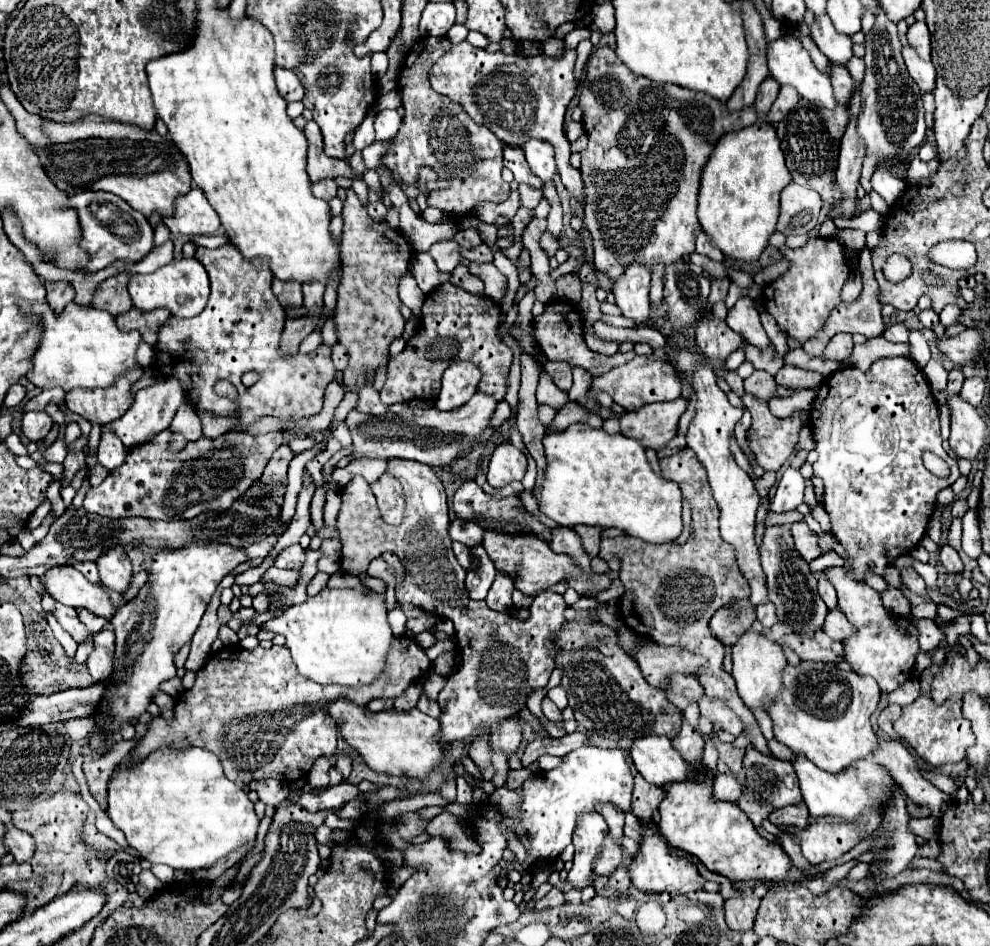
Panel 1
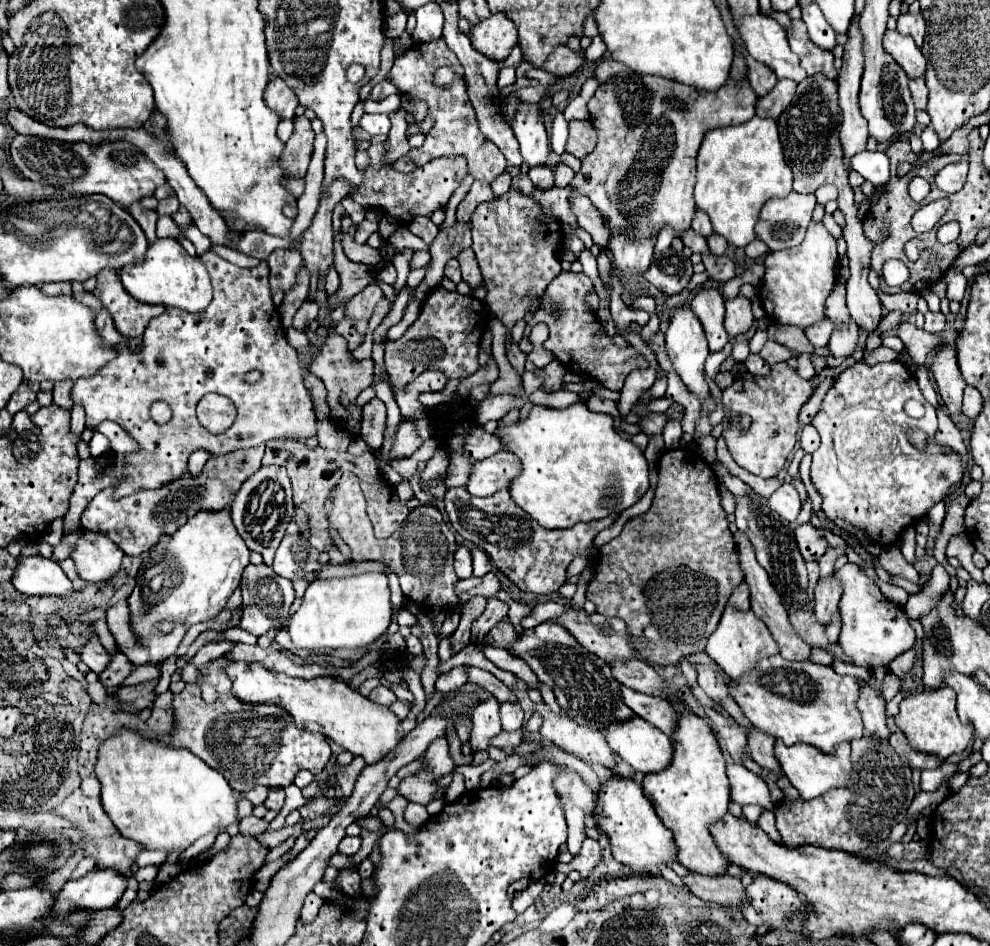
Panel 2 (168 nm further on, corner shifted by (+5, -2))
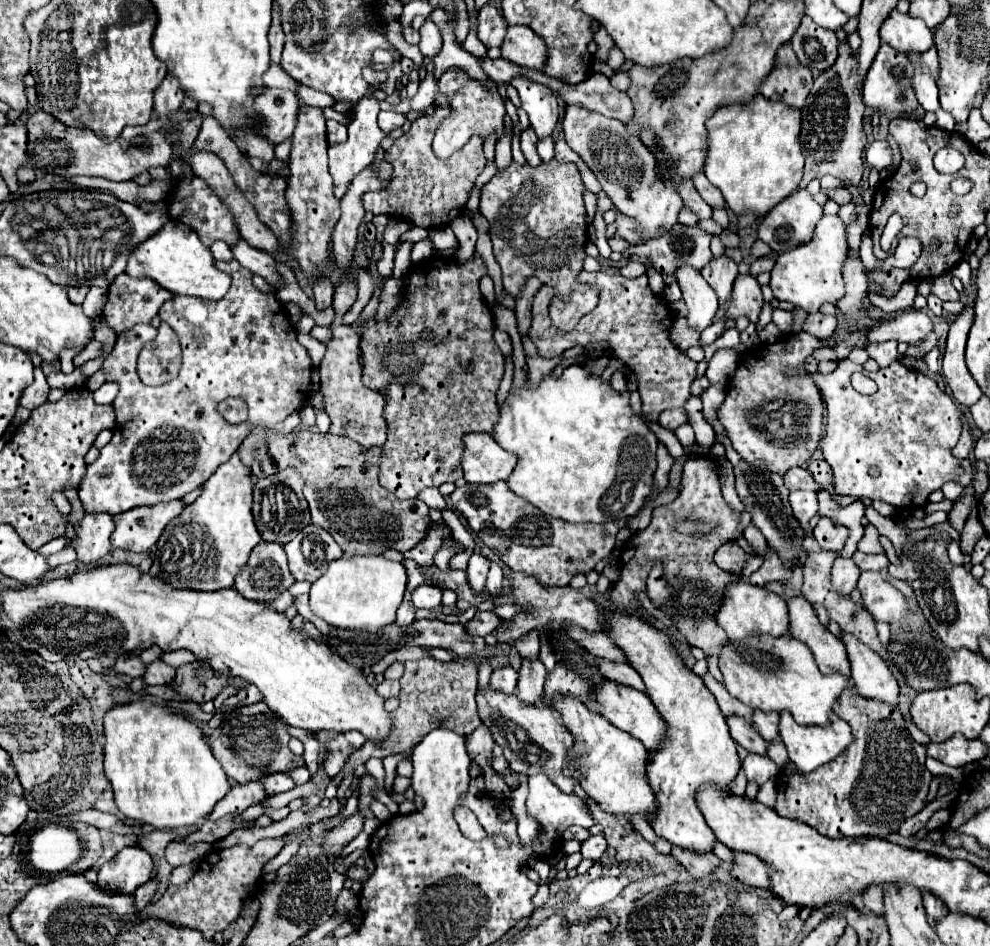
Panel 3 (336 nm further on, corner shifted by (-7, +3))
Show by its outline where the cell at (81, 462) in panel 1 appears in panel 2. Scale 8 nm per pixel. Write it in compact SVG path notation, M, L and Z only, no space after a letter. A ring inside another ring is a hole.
M73 405L71 409L71 431L81 435L85 429L85 409L81 405Z

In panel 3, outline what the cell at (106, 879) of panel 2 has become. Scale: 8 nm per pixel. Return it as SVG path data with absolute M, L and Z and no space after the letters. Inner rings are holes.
M129 846L99 868L95 886L107 892L133 894L141 884L151 880L151 872L151 856L137 846Z

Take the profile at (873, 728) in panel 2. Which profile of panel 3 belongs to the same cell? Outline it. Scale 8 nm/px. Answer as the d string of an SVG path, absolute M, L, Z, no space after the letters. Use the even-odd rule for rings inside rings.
M843 634L843 640L851 662L851 678L859 694L867 700L879 700L889 706L897 706L899 686L889 666L871 648L855 640L851 634Z

